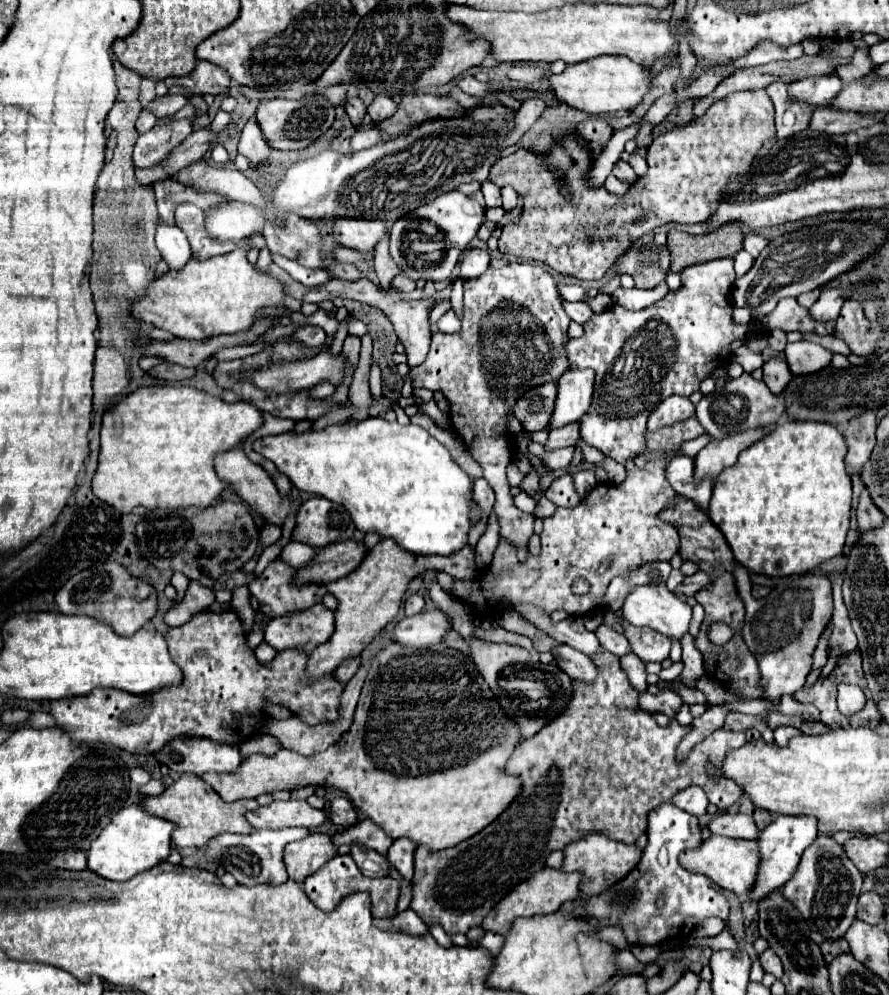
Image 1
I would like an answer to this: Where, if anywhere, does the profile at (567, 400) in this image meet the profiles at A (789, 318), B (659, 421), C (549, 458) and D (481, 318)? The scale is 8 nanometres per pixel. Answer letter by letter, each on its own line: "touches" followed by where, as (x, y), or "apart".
A: touches (593, 387)
B: apart
C: apart
D: touches (562, 374)

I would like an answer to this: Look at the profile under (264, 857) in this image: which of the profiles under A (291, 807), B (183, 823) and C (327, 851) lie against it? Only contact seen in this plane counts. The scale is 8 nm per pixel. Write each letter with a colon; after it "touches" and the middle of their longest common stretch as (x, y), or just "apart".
A: touches (281, 828)
B: touches (226, 831)
C: touches (283, 851)

